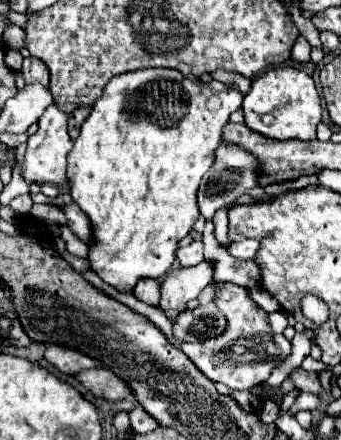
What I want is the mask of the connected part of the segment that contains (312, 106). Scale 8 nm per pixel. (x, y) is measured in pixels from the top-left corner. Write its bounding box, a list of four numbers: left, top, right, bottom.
[243,65,321,139]

